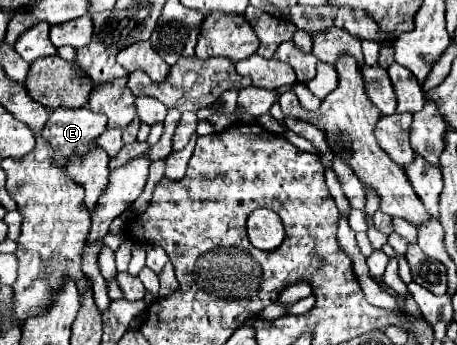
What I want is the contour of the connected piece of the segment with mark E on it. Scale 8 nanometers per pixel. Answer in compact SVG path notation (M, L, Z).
M57 108L49 114L41 136L55 148L55 166L65 170L71 156L85 156L91 150L105 126L107 118L89 108Z

